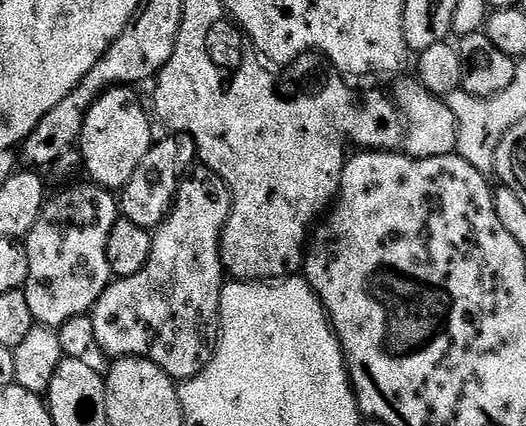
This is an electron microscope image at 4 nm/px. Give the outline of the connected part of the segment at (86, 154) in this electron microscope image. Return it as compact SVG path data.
M126 86L112 87L93 104L90 112L86 112L86 120L82 124L78 151L84 157L84 170L88 173L85 175L96 185L113 192L123 190L154 141L153 119L150 114L148 119L136 93L135 89Z

